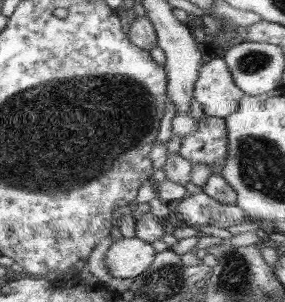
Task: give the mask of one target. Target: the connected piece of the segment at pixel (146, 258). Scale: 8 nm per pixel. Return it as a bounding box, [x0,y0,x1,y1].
[105,237,155,278]

